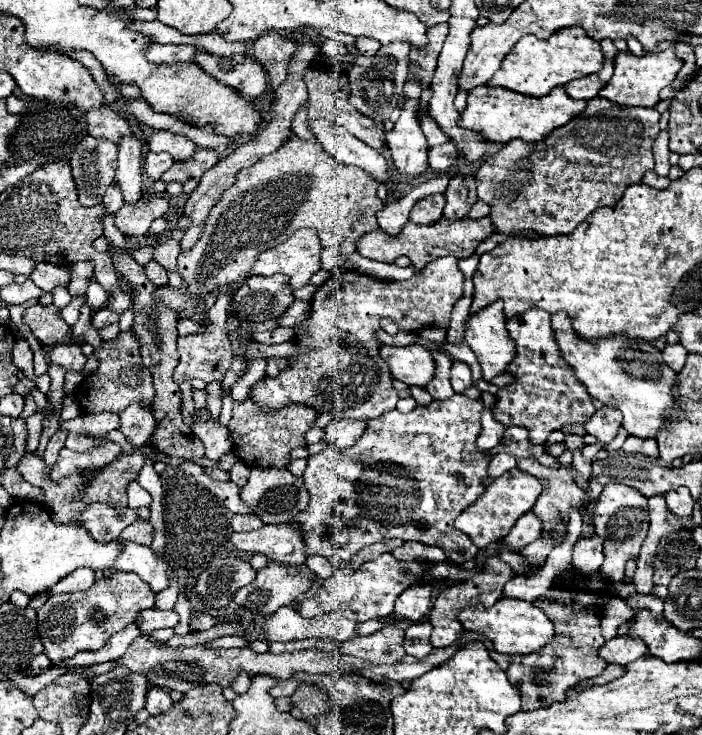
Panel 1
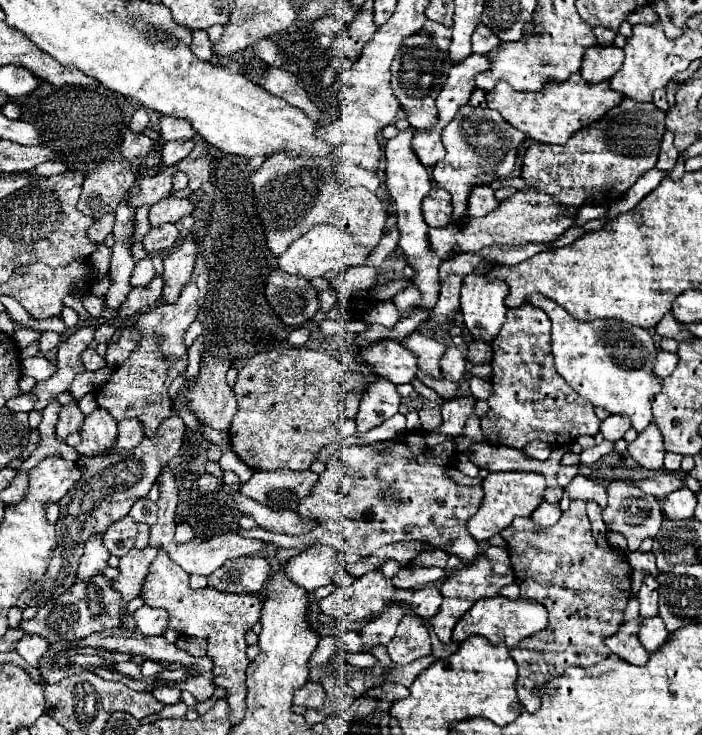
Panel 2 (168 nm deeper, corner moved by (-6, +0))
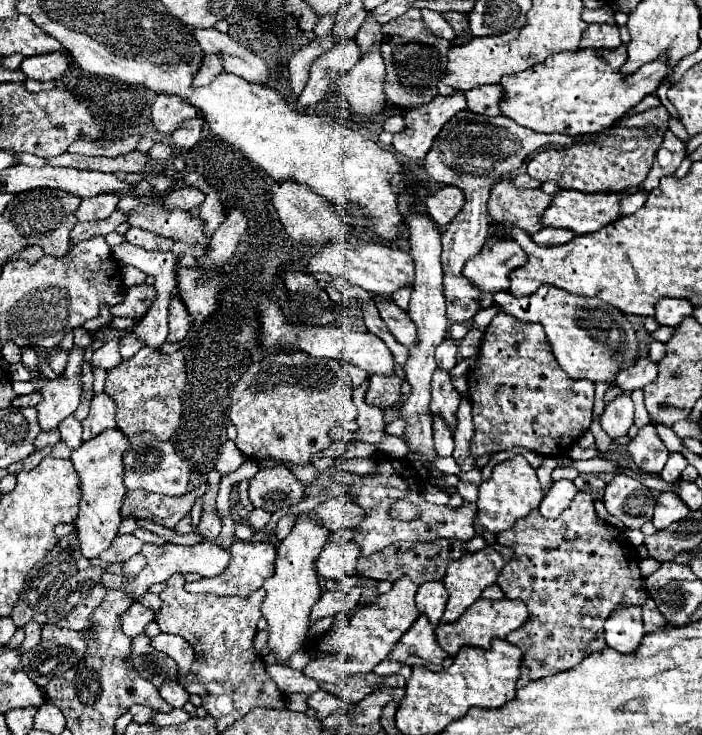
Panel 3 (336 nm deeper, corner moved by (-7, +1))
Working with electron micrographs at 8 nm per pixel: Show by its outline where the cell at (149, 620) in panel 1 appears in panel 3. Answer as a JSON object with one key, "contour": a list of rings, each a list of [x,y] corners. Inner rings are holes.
{"contour":[[[139,601],[133,603],[123,615],[121,615],[121,631],[129,637],[135,637],[135,635],[141,635],[145,625],[153,621],[153,611],[143,607]]]}

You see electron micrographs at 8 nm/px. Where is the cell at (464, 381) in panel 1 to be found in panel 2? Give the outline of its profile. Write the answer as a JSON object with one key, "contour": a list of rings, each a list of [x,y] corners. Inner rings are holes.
{"contour":[[[450,346],[442,356],[442,376],[452,382],[462,382],[466,378],[466,358],[456,346]]]}

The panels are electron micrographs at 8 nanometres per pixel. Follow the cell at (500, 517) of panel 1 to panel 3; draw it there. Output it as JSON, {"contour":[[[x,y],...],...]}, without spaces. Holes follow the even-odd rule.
{"contour":[[[515,455],[503,463],[495,465],[493,477],[489,481],[481,483],[479,499],[477,499],[477,523],[491,533],[501,533],[505,529],[511,529],[517,519],[527,517],[529,511],[539,507],[543,495],[545,493],[539,485],[535,469],[527,463],[525,457]]]}

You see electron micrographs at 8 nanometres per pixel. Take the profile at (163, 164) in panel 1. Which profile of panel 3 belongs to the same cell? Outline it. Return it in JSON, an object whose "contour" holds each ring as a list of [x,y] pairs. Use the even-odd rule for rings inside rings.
{"contour":[[[195,117],[195,119],[187,119],[187,123],[183,127],[179,127],[179,131],[173,131],[173,143],[183,147],[183,149],[191,149],[199,137],[201,137],[201,129],[203,129],[203,119]]]}

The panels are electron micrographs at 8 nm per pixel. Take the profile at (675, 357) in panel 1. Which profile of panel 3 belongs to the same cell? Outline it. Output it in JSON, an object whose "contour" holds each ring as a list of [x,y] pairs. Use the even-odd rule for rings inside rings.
{"contour":[[[639,357],[635,361],[635,367],[627,367],[627,371],[619,373],[619,379],[615,379],[615,385],[623,391],[635,391],[649,385],[657,375],[657,365],[651,363],[649,357]]]}

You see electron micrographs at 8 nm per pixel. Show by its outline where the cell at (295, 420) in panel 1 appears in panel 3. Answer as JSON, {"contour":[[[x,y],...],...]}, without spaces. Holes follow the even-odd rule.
{"contour":[[[273,353],[253,363],[231,393],[229,421],[237,429],[235,445],[253,461],[281,459],[291,465],[307,465],[309,459],[331,445],[329,429],[337,423],[355,421],[357,409],[351,401],[351,377],[335,359],[317,359],[305,353]]]}

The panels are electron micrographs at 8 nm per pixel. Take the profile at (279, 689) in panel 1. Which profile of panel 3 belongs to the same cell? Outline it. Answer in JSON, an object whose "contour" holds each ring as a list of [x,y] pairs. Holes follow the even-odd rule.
{"contour":[[[319,689],[317,693],[309,695],[309,707],[313,707],[317,711],[317,717],[319,719],[325,719],[325,717],[329,717],[335,711],[347,709],[347,701],[343,701],[341,697],[331,695],[331,693]]]}

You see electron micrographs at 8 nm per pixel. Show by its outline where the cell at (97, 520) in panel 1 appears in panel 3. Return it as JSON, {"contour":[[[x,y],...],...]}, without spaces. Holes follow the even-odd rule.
{"contour":[[[123,535],[123,537],[115,537],[111,547],[107,551],[103,551],[103,555],[99,555],[99,559],[107,561],[107,563],[115,563],[115,561],[129,561],[133,555],[137,555],[141,551],[143,543],[135,537],[135,535]]]}

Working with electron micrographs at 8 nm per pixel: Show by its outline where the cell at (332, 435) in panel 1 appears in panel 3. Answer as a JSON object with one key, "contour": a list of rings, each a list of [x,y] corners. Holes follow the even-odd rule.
{"contour":[[[371,375],[371,387],[365,395],[369,405],[377,405],[381,409],[391,407],[399,401],[403,379],[397,375]]]}

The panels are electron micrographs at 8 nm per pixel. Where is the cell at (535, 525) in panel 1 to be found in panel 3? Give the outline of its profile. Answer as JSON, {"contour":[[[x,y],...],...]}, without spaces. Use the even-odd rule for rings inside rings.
{"contour":[[[569,479],[555,481],[555,483],[549,487],[545,499],[543,499],[541,505],[539,505],[541,515],[547,517],[547,519],[559,517],[559,515],[569,507],[569,503],[573,501],[573,497],[575,497],[577,493],[579,493],[579,489],[573,485],[573,481],[569,481]]]}

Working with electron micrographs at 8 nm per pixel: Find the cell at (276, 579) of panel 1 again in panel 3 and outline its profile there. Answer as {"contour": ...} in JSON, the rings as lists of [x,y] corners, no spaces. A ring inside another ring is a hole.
{"contour":[[[329,541],[317,559],[317,571],[323,579],[335,581],[357,575],[355,561],[359,555],[361,547],[355,541]]]}

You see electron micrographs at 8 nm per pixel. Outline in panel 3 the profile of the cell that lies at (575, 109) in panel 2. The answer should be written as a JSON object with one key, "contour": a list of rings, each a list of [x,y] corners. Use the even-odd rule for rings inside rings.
{"contour":[[[619,45],[617,49],[579,49],[579,51],[565,51],[559,55],[551,55],[551,59],[537,63],[535,67],[521,71],[519,75],[507,75],[501,79],[505,87],[505,97],[501,101],[503,115],[511,117],[515,123],[533,129],[537,133],[565,133],[565,135],[595,135],[609,127],[613,127],[631,107],[635,107],[645,95],[653,95],[657,87],[671,79],[671,69],[667,67],[665,55],[659,59],[645,63],[633,75],[621,75],[621,67],[627,57],[627,45]]]}

